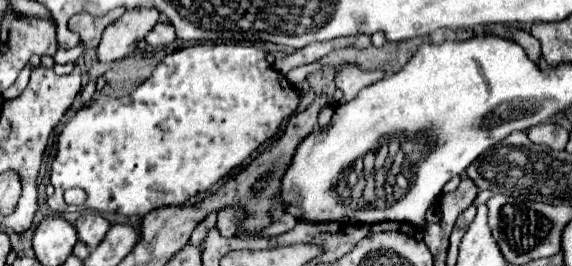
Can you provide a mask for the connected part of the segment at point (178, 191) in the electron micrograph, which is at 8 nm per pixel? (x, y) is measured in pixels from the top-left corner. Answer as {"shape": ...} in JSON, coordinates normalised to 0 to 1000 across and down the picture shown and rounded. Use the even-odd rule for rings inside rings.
{"shape":[[[395,158],[395,162],[379,162],[379,165],[343,165],[343,169],[339,169],[339,173],[337,173],[337,169],[334,169],[334,173],[329,173],[329,180],[318,180],[318,188],[308,188],[308,195],[301,195],[301,203],[294,203],[294,211],[290,211],[290,218],[287,218],[287,226],[283,226],[283,233],[280,233],[280,256],[276,256],[276,263],[269,263],[269,278],[266,278],[266,286],[262,286],[262,293],[259,293],[259,301],[255,301],[255,308],[252,308],[252,316],[245,316],[245,323],[241,323],[241,331],[238,331],[238,338],[234,338],[234,346],[231,346],[231,353],[227,353],[227,357],[224,357],[224,361],[217,361],[217,365],[212,365],[212,368],[192,368],[192,361],[182,361],[182,353],[171,353],[171,376],[161,376],[161,383],[157,383],[157,398],[147,398],[147,406],[140,406],[140,414],[136,414],[136,421],[133,421],[133,429],[129,429],[129,436],[126,436],[126,444],[122,444],[122,459],[119,459],[119,466],[115,466],[115,474],[112,474],[112,481],[108,481],[108,504],[105,504],[105,519],[101,519],[101,579],[98,579],[98,594],[94,594],[94,617],[91,617],[91,654],[87,654],[87,684],[91,684],[91,699],[94,699],[94,707],[98,707],[98,722],[94,722],[94,737],[87,737],[87,744],[84,744],[84,774],[87,774],[87,782],[91,782],[91,797],[98,797],[98,805],[115,805],[115,797],[147,797],[147,789],[150,789],[150,797],[189,797],[189,805],[210,805],[210,812],[252,812],[252,797],[262,797],[262,789],[269,789],[269,782],[280,782],[280,774],[322,774],[322,767],[325,767],[325,759],[329,759],[329,752],[332,752],[332,744],[339,744],[339,737],[343,737],[343,729],[346,729],[346,722],[360,722],[360,714],[367,714],[367,707],[371,707],[371,699],[374,699],[374,692],[381,692],[381,684],[385,684],[385,677],[392,677],[392,669],[395,669],[395,662],[399,662],[399,654],[402,654],[402,647],[406,647],[406,639],[409,639],[409,632],[416,632],[416,624],[420,624],[420,617],[423,617],[423,609],[427,609],[427,602],[430,602],[430,594],[434,594],[434,586],[437,586],[437,579],[441,579],[441,571],[444,571],[444,564],[448,564],[448,556],[451,556],[451,549],[455,549],[455,541],[458,541],[458,534],[462,534],[462,526],[469,526],[469,519],[476,519],[476,511],[479,511],[479,504],[483,504],[483,496],[486,496],[486,481],[490,481],[490,466],[493,466],[493,459],[497,459],[497,451],[500,451],[500,444],[507,444],[507,436],[510,436],[510,429],[514,429],[514,421],[517,421],[517,406],[521,406],[521,391],[524,391],[524,346],[521,346],[521,331],[517,331],[517,323],[510,323],[510,316],[507,316],[507,308],[503,308],[503,293],[500,293],[500,286],[497,286],[497,278],[490,278],[490,271],[486,271],[486,263],[479,263],[479,256],[476,256],[476,241],[472,241],[472,233],[469,233],[469,226],[465,226],[465,195],[462,195],[462,188],[455,188],[455,180],[453,180],[453,177],[451,177],[451,173],[448,173],[448,169],[427,169],[427,165],[397,165],[397,162],[406,162],[406,158]],[[119,707],[143,707],[143,714],[150,714],[150,737],[154,737],[154,744],[150,744],[150,774],[119,774],[119,767],[115,767],[115,759],[112,759],[112,714],[119,714]]]}

